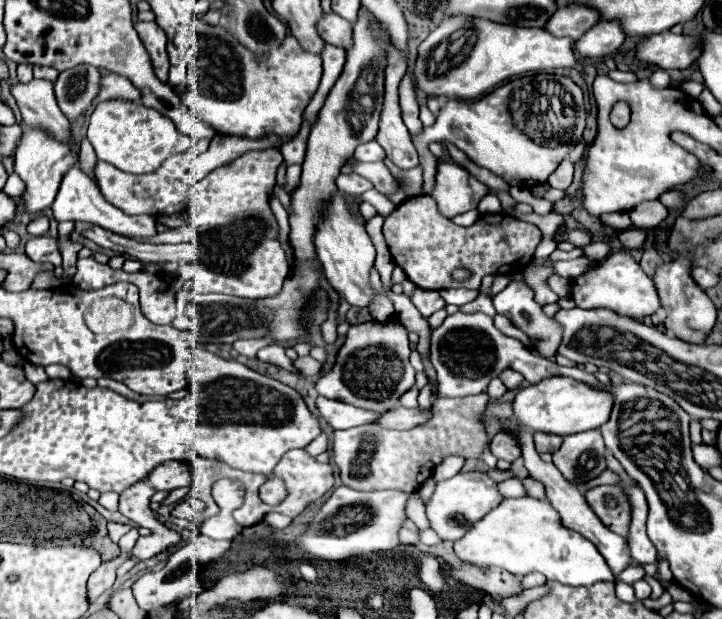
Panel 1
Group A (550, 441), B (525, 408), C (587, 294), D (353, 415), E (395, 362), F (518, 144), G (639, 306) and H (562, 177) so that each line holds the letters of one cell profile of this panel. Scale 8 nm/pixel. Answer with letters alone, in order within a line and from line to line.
A
B
C G
D
E
F
H

